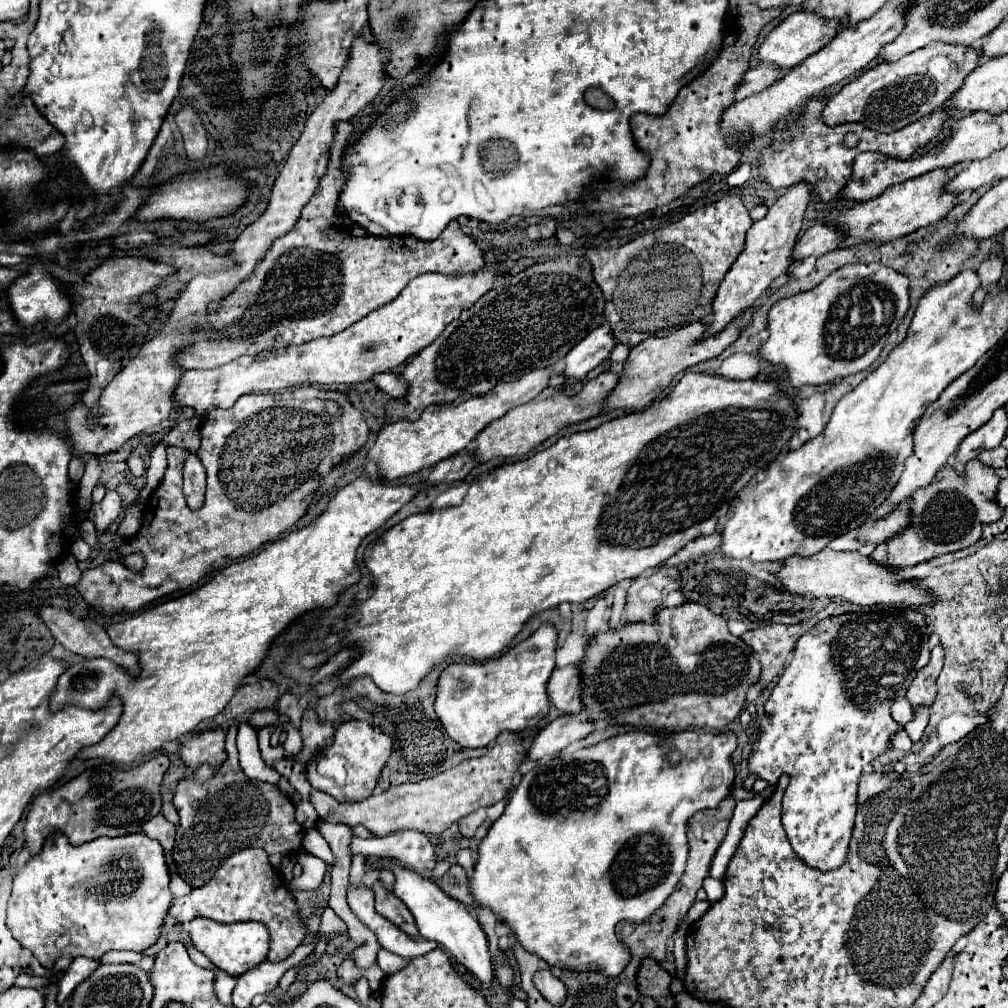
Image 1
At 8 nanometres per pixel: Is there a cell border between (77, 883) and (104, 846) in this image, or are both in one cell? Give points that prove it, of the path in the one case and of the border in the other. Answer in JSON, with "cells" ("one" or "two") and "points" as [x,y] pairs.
{"cells":"one","points":[[90,863]]}

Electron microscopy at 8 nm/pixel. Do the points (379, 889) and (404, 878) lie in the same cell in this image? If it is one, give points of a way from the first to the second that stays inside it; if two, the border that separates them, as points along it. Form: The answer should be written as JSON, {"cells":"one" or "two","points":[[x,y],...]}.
{"cells":"two","points":[[393,891],[401,901],[405,902],[409,911],[413,914],[420,933],[420,939]]}

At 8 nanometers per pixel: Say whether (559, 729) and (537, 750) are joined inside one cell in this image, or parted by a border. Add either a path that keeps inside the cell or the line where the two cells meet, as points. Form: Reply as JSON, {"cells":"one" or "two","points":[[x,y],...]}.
{"cells":"one","points":[[547,738]]}

